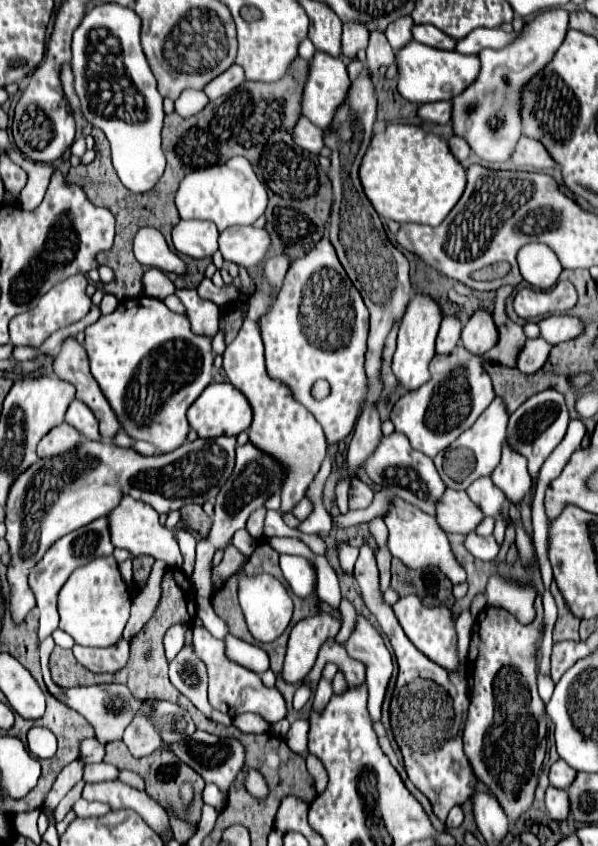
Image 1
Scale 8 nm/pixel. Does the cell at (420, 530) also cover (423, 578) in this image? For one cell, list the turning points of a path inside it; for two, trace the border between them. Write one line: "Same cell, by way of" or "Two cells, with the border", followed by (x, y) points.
Two cells, with the border (393, 558), (397, 558), (397, 560), (400, 560), (410, 569), (418, 570), (429, 566), (441, 569), (442, 573), (445, 573), (450, 578), (453, 585)

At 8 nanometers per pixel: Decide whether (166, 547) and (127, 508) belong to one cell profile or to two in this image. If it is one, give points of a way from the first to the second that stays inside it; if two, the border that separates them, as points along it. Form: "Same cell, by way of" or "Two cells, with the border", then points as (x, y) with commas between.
Same cell, by way of (145, 528)

